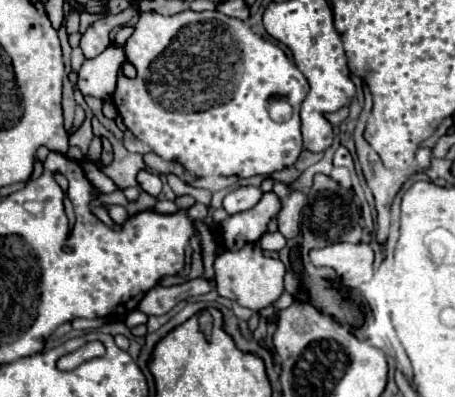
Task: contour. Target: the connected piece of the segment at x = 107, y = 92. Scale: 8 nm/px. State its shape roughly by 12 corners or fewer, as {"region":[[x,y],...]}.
{"region":[[110,45],[78,73],[82,95],[110,99],[118,71],[136,77],[124,49]]}

